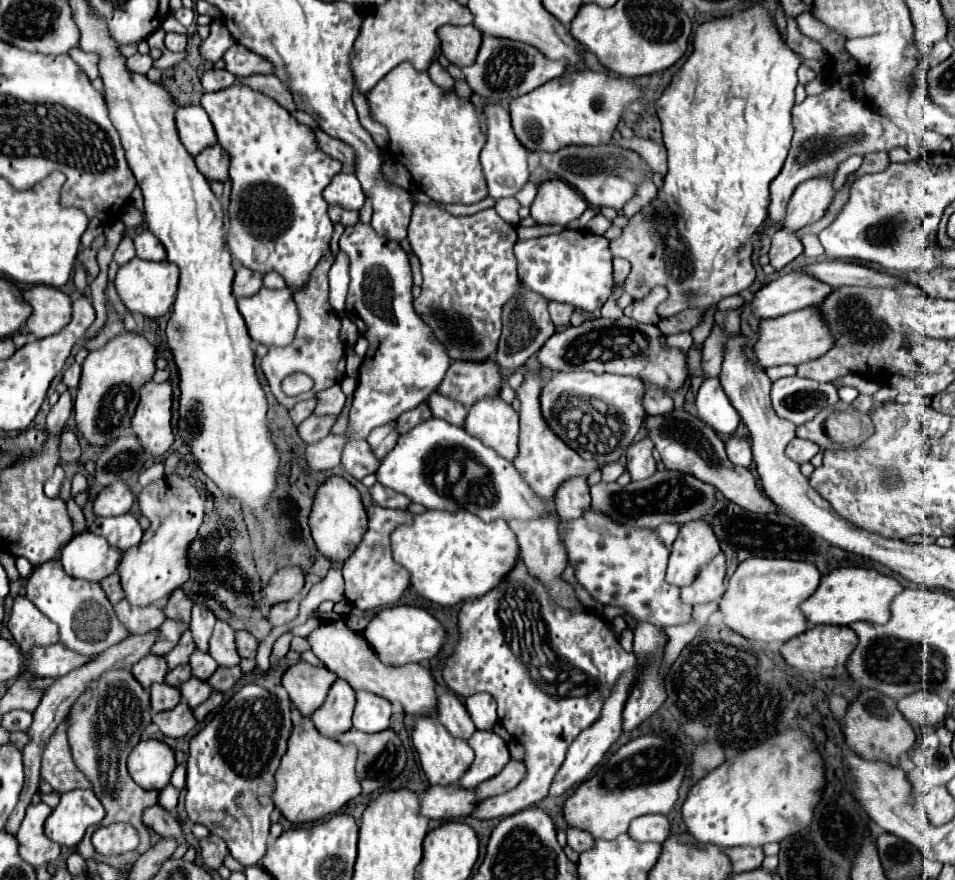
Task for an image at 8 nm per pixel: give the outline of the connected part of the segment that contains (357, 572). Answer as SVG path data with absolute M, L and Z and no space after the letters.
M372 505L368 509L368 531L364 533L360 545L352 551L352 555L346 559L346 565L342 569L344 581L346 581L346 599L360 611L372 611L384 605L394 605L404 589L410 585L410 577L402 565L398 565L392 559L390 551L390 533L402 525L410 523L412 515L408 511L398 509L382 509L378 505Z

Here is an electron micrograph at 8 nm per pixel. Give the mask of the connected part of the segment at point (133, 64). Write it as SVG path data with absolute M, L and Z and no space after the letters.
M136 53L136 55L132 55L132 57L126 61L126 67L128 67L132 73L142 73L142 75L146 75L148 69L152 67L152 57L150 57L150 55L140 55L140 53Z

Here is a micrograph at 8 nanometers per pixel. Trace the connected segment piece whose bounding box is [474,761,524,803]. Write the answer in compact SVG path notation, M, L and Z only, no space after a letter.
M510 761L496 777L484 781L482 785L478 785L474 789L476 803L486 801L486 797L496 797L500 793L514 789L522 781L522 777L524 777L524 763L522 761Z

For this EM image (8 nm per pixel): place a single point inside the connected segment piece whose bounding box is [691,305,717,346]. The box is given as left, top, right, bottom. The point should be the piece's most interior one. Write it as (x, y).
(700, 333)

